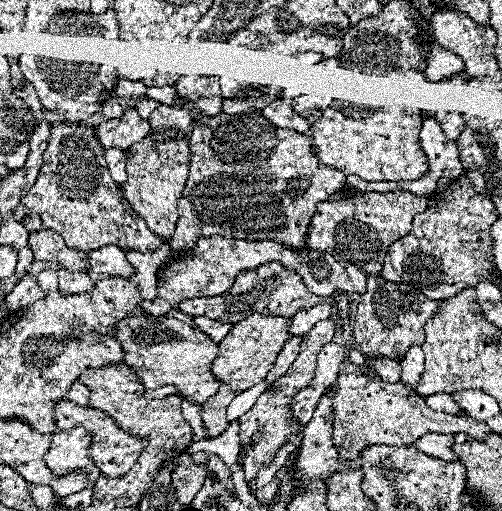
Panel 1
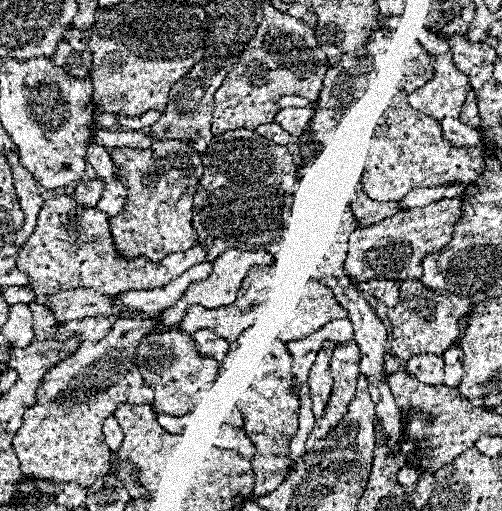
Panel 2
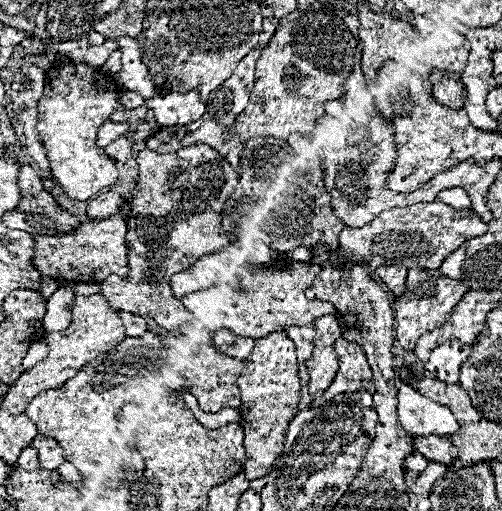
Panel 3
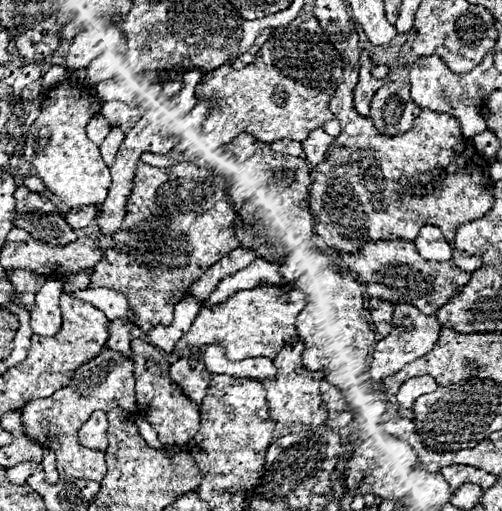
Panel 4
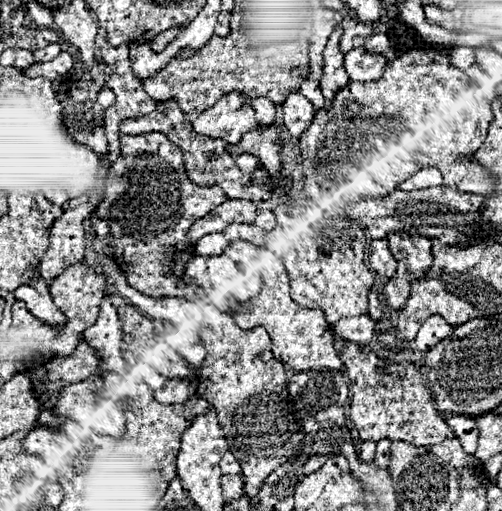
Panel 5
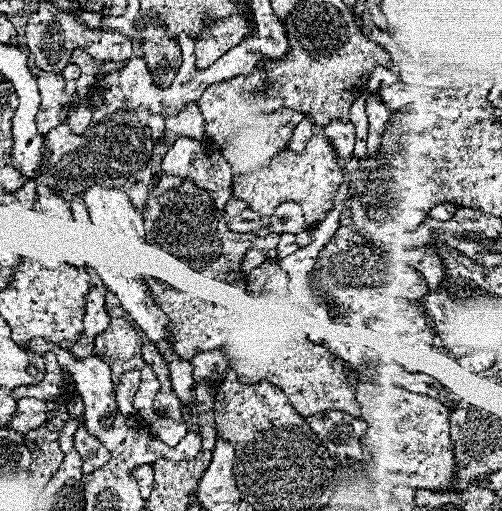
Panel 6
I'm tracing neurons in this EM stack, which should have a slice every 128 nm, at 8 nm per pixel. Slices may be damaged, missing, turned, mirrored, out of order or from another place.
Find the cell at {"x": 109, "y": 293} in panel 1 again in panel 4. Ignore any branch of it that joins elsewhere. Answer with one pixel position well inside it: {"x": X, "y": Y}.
{"x": 107, "y": 382}

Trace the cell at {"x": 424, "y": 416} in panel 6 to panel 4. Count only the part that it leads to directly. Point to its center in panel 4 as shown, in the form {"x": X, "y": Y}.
{"x": 372, "y": 467}

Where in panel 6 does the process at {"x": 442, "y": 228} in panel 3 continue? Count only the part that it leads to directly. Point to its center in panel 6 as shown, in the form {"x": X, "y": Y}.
{"x": 486, "y": 240}

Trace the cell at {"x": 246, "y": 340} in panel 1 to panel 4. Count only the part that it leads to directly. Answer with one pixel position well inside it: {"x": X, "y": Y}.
{"x": 231, "y": 443}

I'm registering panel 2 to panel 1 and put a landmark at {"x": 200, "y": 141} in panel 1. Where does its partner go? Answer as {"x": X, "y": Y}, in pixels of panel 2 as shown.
{"x": 201, "y": 162}

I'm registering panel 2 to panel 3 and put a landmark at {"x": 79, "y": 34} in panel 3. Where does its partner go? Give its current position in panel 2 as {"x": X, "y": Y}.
{"x": 31, "y": 42}

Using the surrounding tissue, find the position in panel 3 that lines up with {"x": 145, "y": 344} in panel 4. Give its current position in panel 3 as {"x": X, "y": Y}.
{"x": 170, "y": 339}

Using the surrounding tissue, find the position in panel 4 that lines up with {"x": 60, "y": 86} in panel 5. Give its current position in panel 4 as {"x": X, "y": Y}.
{"x": 91, "y": 119}

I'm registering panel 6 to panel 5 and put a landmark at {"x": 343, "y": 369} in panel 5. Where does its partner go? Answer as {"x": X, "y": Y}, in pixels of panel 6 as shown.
{"x": 362, "y": 414}

